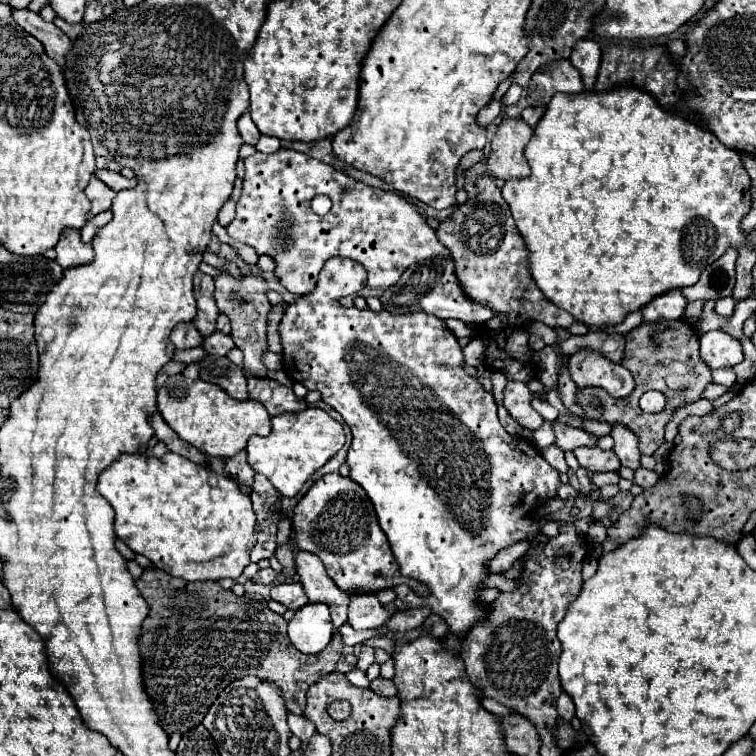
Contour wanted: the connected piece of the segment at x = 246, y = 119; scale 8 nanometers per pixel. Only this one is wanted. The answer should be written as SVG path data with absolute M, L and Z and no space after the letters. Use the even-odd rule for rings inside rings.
M248 112L238 120L238 130L240 130L240 136L244 138L246 144L254 146L258 142L258 138L260 138L260 130L256 128L256 124L252 122L252 118L250 118Z

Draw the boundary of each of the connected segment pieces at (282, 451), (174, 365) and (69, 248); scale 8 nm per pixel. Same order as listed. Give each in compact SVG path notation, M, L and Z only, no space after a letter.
M306 408L302 412L286 412L272 418L272 432L268 438L250 438L246 452L250 466L264 474L282 496L296 496L302 484L322 468L344 446L342 424L330 418L320 408Z
M171 360L168 362L159 372L158 372L158 378L156 378L156 382L158 382L158 386L162 384L162 382L165 382L168 377L174 374L179 374L187 364L175 362L174 360Z
M64 230L60 242L56 244L56 262L62 268L74 268L84 266L94 260L92 244L84 244L80 240L80 232L76 230Z

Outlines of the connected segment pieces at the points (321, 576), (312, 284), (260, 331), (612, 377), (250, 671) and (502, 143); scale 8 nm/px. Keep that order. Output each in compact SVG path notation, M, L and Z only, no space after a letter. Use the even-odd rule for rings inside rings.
M296 552L296 572L300 576L302 588L306 590L308 600L330 606L334 626L344 626L350 596L332 582L332 578L322 566L322 560L310 552Z
M278 150L274 154L256 152L254 156L244 160L246 164L246 178L242 196L236 204L236 218L226 228L228 234L244 244L250 244L258 256L266 254L274 260L274 276L282 282L282 286L292 294L310 294L316 288L318 274L324 262L332 256L348 256L362 264L368 272L366 288L360 290L362 298L368 296L382 296L382 292L398 282L402 272L412 266L414 262L434 258L434 256L450 256L450 250L436 238L436 232L426 224L426 218L402 196L370 188L332 166L314 160L296 150ZM316 194L326 194L332 200L332 208L328 214L318 216L312 212L310 202Z
M220 272L216 278L216 304L220 312L224 312L230 318L232 324L232 338L234 344L244 352L246 372L258 374L260 378L266 376L266 368L262 364L262 352L266 350L266 314L270 312L270 302L266 300L266 282L260 276L244 276L240 280L228 276L226 272Z
M586 348L570 356L570 376L578 390L584 390L586 386L598 386L616 400L626 400L634 390L634 378L628 368L614 364L600 352Z
M144 570L136 586L150 604L150 614L142 626L140 638L144 656L144 682L168 734L176 730L188 732L198 726L218 694L230 682L244 676L258 676L262 680L276 682L276 686L282 690L282 698L288 710L294 714L304 714L308 688L318 678L330 674L336 668L336 662L344 648L340 634L334 632L334 640L318 656L302 654L300 650L290 646L286 634L288 622L282 616L274 614L260 594L236 596L232 590L224 590L218 582L186 582L162 570Z
M506 118L500 122L492 152L488 158L488 174L494 178L528 178L530 168L524 158L524 146L532 138L532 128L522 118Z

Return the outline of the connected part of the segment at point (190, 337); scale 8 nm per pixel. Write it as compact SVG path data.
M178 324L172 332L172 344L178 348L178 350L190 350L190 348L196 348L196 346L202 346L202 336L198 334L198 330L194 328L194 324Z

